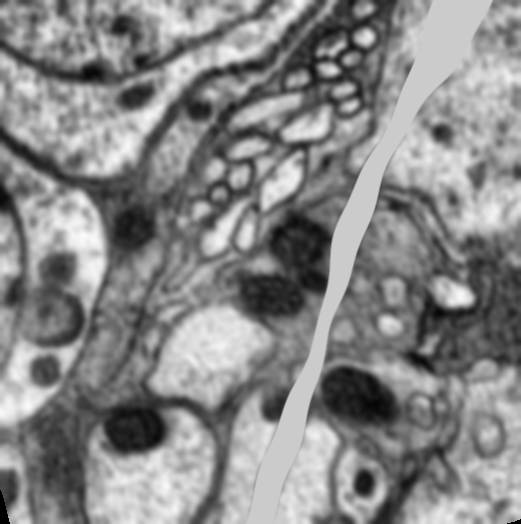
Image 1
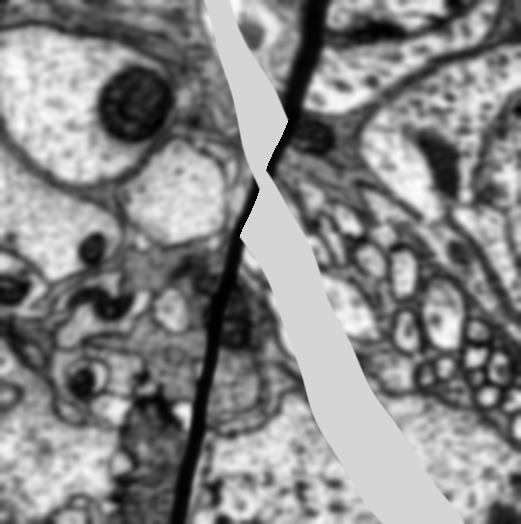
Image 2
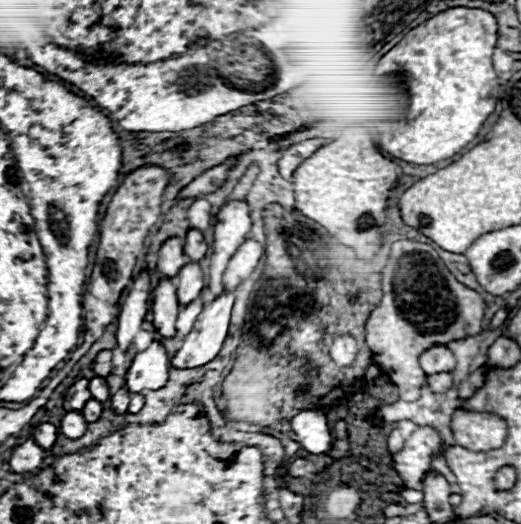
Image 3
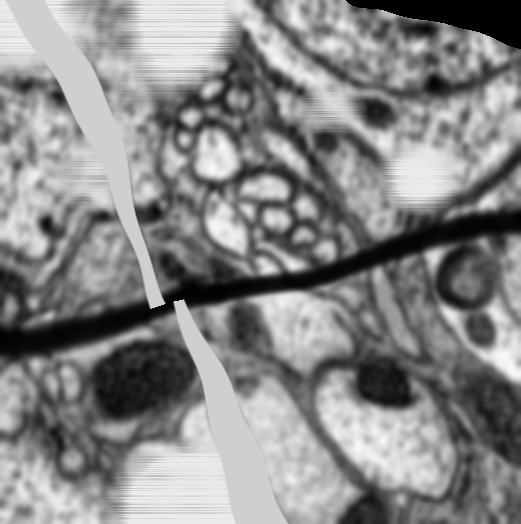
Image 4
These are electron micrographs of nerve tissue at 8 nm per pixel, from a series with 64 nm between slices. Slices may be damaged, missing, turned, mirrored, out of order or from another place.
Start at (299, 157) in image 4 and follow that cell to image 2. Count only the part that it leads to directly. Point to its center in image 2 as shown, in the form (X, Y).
(444, 312)

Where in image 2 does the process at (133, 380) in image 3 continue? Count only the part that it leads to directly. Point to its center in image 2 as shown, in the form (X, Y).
(407, 338)

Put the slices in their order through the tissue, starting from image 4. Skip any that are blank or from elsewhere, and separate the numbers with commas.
4, 3, 1, 2

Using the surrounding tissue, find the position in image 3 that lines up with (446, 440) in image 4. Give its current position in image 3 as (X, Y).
(437, 24)

